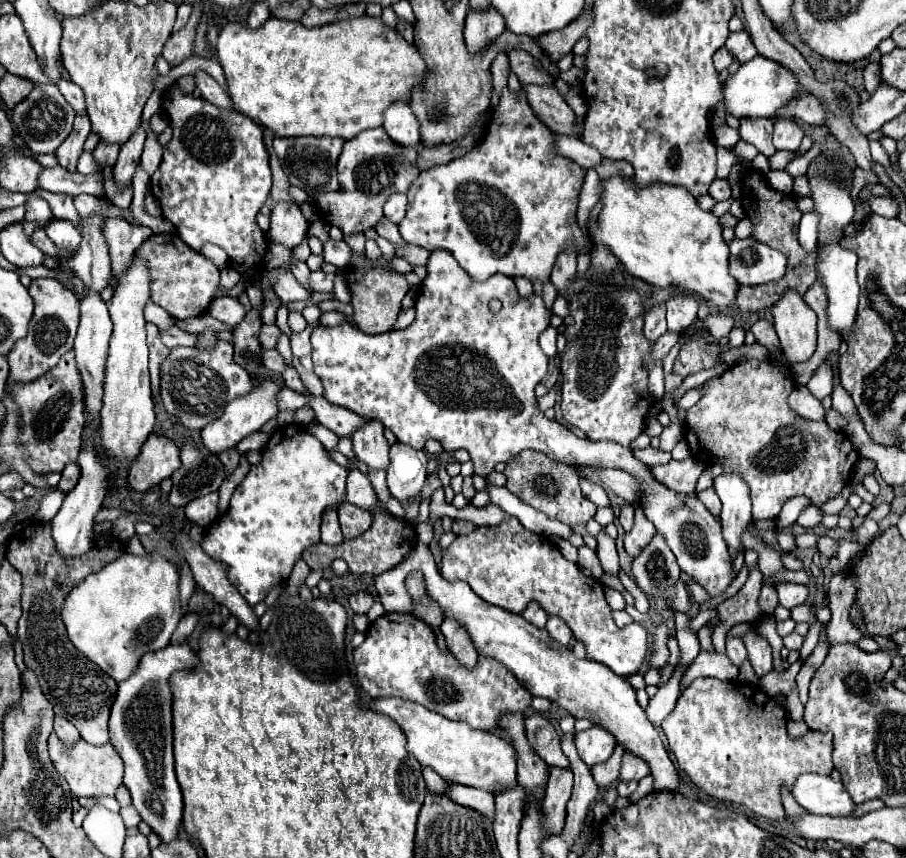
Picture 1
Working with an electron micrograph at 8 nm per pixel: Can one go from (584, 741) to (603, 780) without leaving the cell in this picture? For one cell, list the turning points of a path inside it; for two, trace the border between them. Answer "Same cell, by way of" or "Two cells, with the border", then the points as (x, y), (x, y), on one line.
Two cells, with the border (590, 768), (594, 767), (595, 765), (607, 762), (607, 759), (611, 758), (611, 755), (613, 754), (613, 751), (615, 750), (615, 747), (618, 744)

